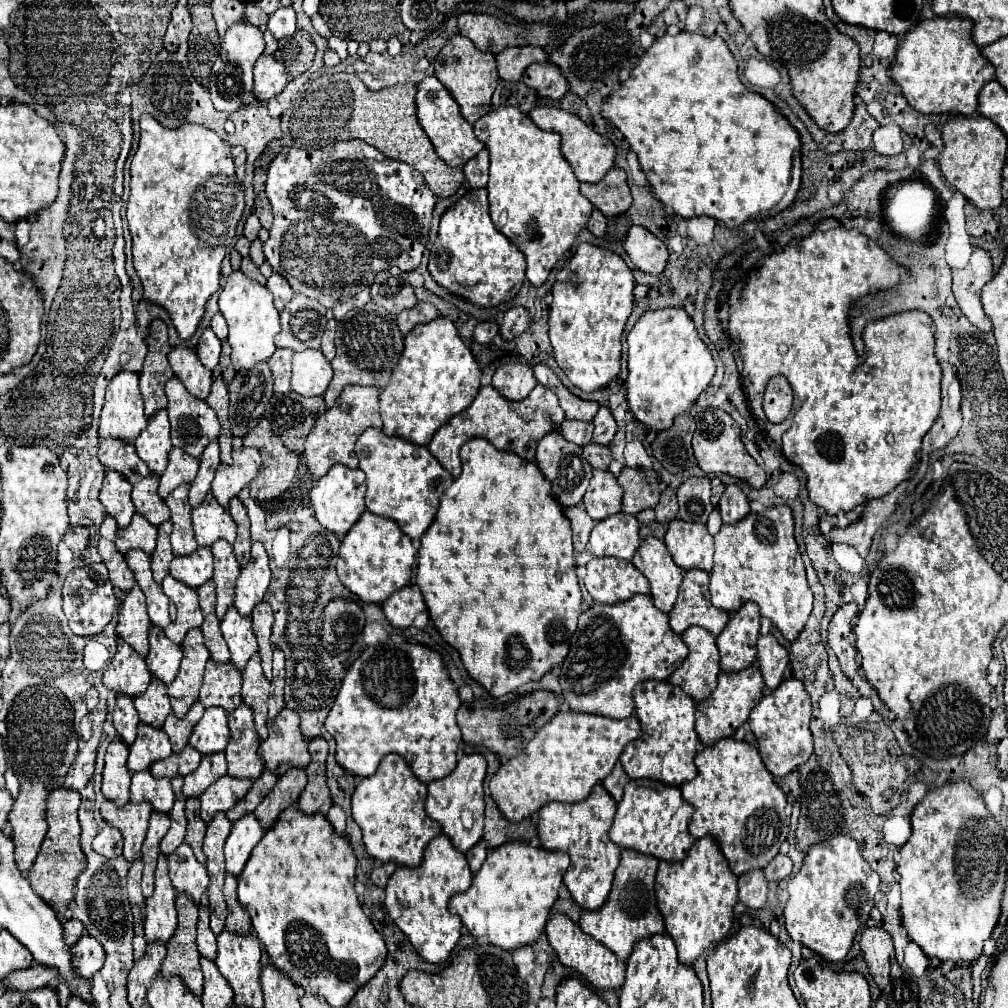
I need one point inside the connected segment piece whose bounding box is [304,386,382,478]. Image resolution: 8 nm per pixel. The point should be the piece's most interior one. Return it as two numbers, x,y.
331,441

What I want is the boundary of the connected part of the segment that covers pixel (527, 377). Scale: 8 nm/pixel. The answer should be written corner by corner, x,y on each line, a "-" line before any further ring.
506,362
494,372
492,386
508,400
522,400
536,386
536,378
530,366
522,362

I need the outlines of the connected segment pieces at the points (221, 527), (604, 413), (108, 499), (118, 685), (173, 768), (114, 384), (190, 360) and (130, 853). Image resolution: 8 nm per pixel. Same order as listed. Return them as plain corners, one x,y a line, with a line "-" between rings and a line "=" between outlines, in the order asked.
208,492
204,502
192,510
192,528
200,546
212,546
220,538
232,544
236,538
232,516
218,504
212,492
=
602,406
592,422
594,422
594,438
592,438
592,442
610,444
614,434
616,434
616,420
612,418
610,410
606,406
=
106,470
104,484
100,490
100,502
104,504
106,512
118,522
120,528
126,528
132,520
132,514
136,512
132,500
130,500
132,484
120,476
116,470
=
118,638
118,652
102,676
104,684
116,694
128,694
134,698
148,688
150,678
152,674
146,666
146,658
138,656
128,642
=
184,746
182,752
172,754
172,756
164,758
164,760
156,760
150,766
150,772
152,772
152,776
168,776
168,778
172,778
176,774
186,776
186,772
192,772
192,770
198,768
200,758
202,758
202,754
196,752
196,748
=
120,370
106,388
106,404
100,414
100,436
132,442
146,428
146,422
138,374
=
172,348
168,354
168,362
188,392
202,400
208,396
212,372
200,362
192,348
=
112,800
102,802
102,818
120,828
124,836
124,858
126,860
136,860
140,858
140,848
146,838
148,830
148,818
152,814
150,802
128,802
124,806
116,806

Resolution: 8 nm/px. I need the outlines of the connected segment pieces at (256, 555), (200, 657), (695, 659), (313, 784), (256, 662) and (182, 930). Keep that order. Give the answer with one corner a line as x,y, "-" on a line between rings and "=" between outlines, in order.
252,542
250,562
240,570
236,580
236,598
234,606
242,616
250,616
256,602
260,602
270,584
270,566
268,554
260,542
=
192,628
186,634
186,638
182,642
182,652
184,652
184,658
182,658
180,670
174,678
174,682
168,686
172,712
176,716
186,716
188,708
196,702
196,696
200,692
204,666
210,658
208,648
204,646
202,628
=
690,626
682,634
682,640
690,652
672,672
668,682
684,688
684,692
696,702
702,702
716,690
716,678
720,672
720,654
714,644
716,636
700,626
=
312,738
308,744
310,752
310,764
306,768
308,772
308,784
304,792
298,798
298,808
306,814
326,814
332,806
330,790
326,786
326,756
328,756
328,744
324,738
=
254,654
246,668
242,670
242,700
254,710
254,724
256,724
256,732
260,736
260,740
264,740
264,736
268,734
266,730
266,718
268,718
268,710
266,710
266,700
270,694
270,680
264,676
262,672
262,660
260,654
=
178,892
176,896
176,912
178,912
178,928
168,942
168,954
162,962
160,974
174,976
178,974
184,984
196,994
202,994
202,972
200,972
200,952
196,948
196,922
198,922
198,906
192,896
186,892

